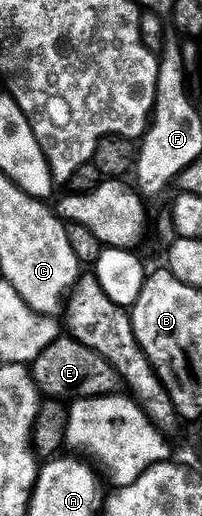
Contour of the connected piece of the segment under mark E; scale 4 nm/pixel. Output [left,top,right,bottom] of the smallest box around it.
[31,334,123,402]

